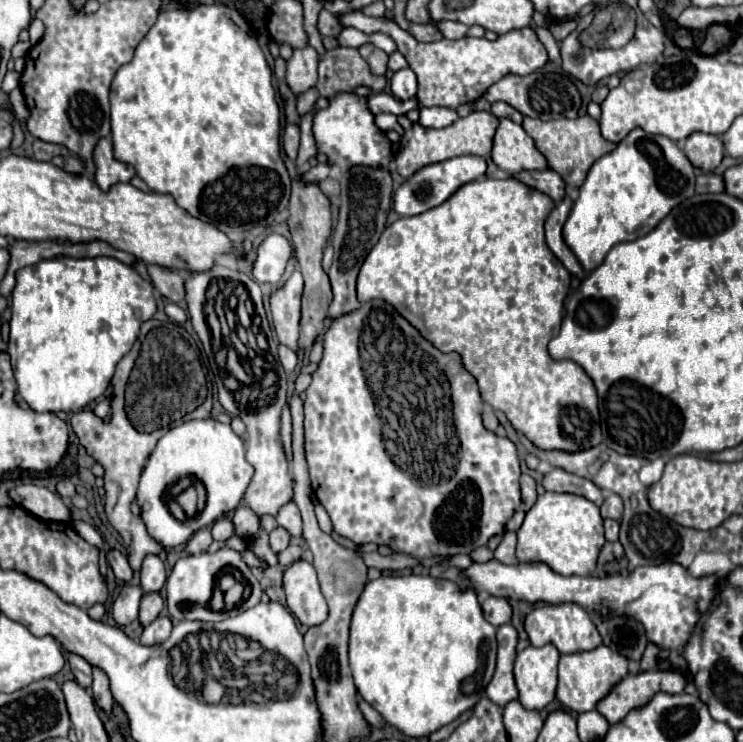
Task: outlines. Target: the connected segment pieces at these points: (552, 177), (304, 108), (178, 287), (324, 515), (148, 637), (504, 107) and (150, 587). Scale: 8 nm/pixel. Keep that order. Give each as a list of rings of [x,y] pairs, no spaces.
[[[542,170],[542,172],[520,172],[516,174],[518,180],[528,184],[530,188],[536,188],[544,194],[548,194],[554,202],[562,202],[566,196],[566,182],[562,176],[554,170]]]
[[[308,88],[306,92],[298,94],[298,100],[296,100],[296,108],[298,108],[298,114],[300,114],[300,116],[308,114],[308,112],[314,108],[314,104],[316,104],[318,96],[320,96],[318,88]]]
[[[148,266],[148,274],[156,286],[156,290],[172,300],[172,302],[184,302],[184,296],[186,296],[186,288],[184,288],[184,282],[186,282],[186,276],[182,272],[176,272],[176,270],[166,270],[162,266]]]
[[[315,504],[315,515],[322,531],[330,534],[333,531],[333,525],[325,508],[320,504]]]
[[[158,616],[152,624],[148,624],[142,632],[142,644],[146,646],[154,646],[154,644],[162,644],[172,632],[172,622],[166,616]]]
[[[494,102],[492,104],[492,114],[498,116],[498,118],[510,118],[512,122],[522,124],[522,114],[516,108],[512,108],[510,104],[506,104],[506,102]]]
[[[146,556],[142,564],[142,590],[144,592],[160,592],[166,582],[164,564],[158,556]]]

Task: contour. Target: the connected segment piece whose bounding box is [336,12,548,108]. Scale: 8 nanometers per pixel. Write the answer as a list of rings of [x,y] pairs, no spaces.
[[[344,12],[336,16],[342,26],[352,26],[362,30],[364,34],[384,32],[390,34],[398,44],[398,50],[406,56],[410,68],[418,76],[418,102],[420,106],[448,106],[458,108],[460,104],[472,102],[480,98],[494,82],[504,78],[506,74],[532,74],[540,70],[546,60],[546,48],[538,40],[536,30],[532,26],[512,30],[508,34],[498,36],[494,42],[486,38],[460,38],[460,40],[438,40],[438,42],[418,42],[410,32],[402,30],[392,19],[380,22],[378,18],[366,16],[362,12]]]

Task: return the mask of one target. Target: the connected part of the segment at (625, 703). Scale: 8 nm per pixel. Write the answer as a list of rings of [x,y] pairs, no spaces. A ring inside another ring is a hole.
[[[650,670],[644,674],[628,674],[604,700],[600,700],[596,710],[610,724],[618,724],[630,710],[646,706],[658,692],[680,694],[684,686],[686,680],[678,672]]]

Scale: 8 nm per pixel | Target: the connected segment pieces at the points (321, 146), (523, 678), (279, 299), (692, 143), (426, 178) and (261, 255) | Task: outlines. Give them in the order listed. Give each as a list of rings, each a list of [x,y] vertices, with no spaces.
[[[336,96],[330,100],[326,110],[318,110],[314,114],[314,138],[318,150],[324,152],[330,164],[348,170],[350,166],[384,166],[388,168],[392,160],[392,142],[386,138],[382,130],[376,128],[374,116],[366,108],[364,96]]]
[[[546,644],[542,648],[524,648],[514,662],[514,678],[518,688],[518,702],[526,710],[546,708],[556,694],[556,666],[560,652]]]
[[[294,270],[284,288],[274,290],[270,306],[274,318],[274,330],[280,344],[298,350],[298,322],[300,322],[300,296],[302,296],[302,274]]]
[[[694,132],[686,140],[684,154],[702,172],[712,172],[722,162],[724,146],[722,146],[722,140],[718,136],[714,136],[714,134]]]
[[[456,156],[444,162],[436,162],[436,164],[428,164],[424,168],[420,168],[418,172],[414,172],[396,192],[394,192],[394,212],[398,216],[416,216],[422,212],[428,212],[436,206],[440,206],[442,202],[446,202],[460,186],[482,178],[486,172],[486,160],[480,156]]]
[[[270,234],[258,248],[258,258],[254,262],[256,282],[276,284],[282,278],[290,256],[292,256],[292,248],[288,240],[280,234]]]

